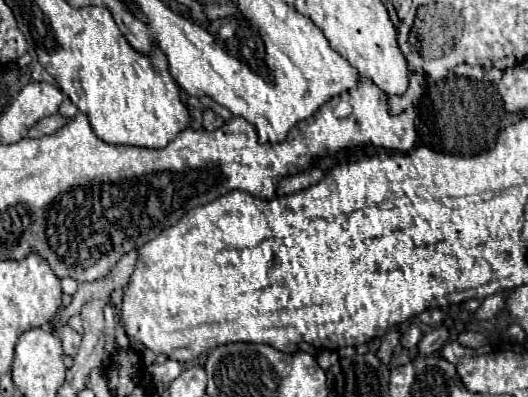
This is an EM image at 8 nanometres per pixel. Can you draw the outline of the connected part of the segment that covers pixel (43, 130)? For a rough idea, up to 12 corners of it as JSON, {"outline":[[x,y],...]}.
{"outline":[[54,113],[28,131],[28,137],[52,135],[68,123]]}

